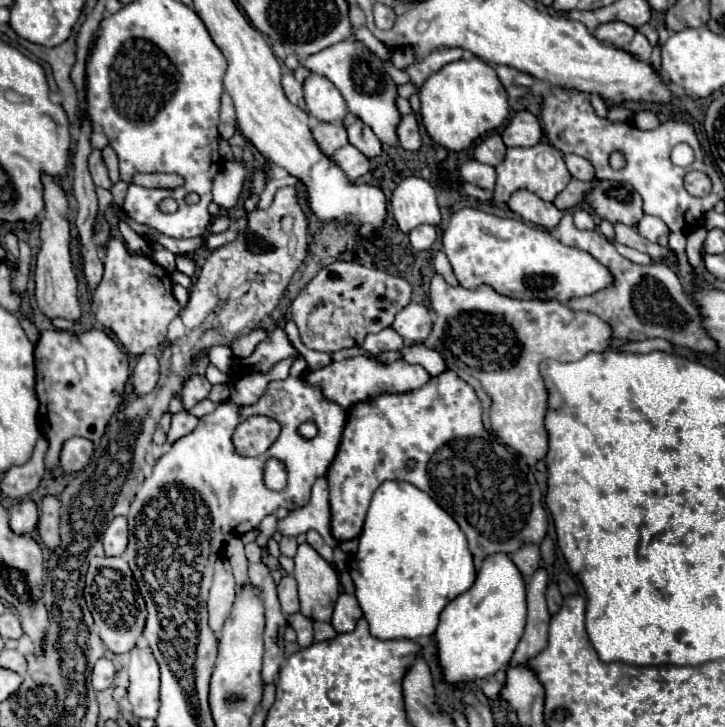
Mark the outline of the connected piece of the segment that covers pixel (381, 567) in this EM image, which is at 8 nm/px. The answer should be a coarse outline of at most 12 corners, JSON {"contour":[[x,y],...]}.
{"contour":[[382,482],[350,576],[370,634],[434,634],[472,586],[466,536]]}

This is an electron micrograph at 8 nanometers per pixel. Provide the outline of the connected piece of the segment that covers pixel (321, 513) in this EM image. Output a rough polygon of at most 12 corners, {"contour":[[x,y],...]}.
{"contour":[[326,477],[314,482],[306,506],[278,520],[282,536],[320,532],[332,548]]}

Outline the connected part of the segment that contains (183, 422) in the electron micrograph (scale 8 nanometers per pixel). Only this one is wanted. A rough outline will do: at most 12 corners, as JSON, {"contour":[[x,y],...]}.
{"contour":[[180,412],[172,416],[166,444],[190,434],[198,418]]}

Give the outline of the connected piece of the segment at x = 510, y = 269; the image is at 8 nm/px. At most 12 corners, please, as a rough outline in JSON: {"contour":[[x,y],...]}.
{"contour":[[476,208],[442,244],[468,290],[568,302],[614,284],[592,254]]}

